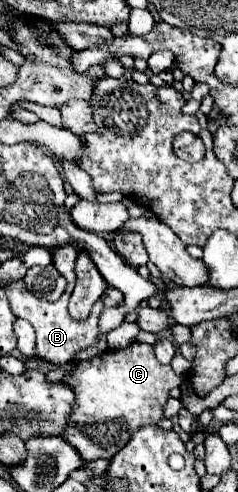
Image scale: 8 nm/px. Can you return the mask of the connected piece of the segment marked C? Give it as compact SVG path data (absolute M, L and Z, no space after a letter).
M131 343L125 349L105 351L103 355L93 357L89 361L79 361L75 373L63 383L67 383L73 389L75 405L73 405L73 409L69 413L67 429L61 433L61 439L65 439L69 445L75 447L75 451L85 461L83 467L89 469L91 461L97 461L97 459L111 461L111 457L119 449L123 449L125 441L129 441L133 431L137 431L141 425L159 423L159 419L163 419L163 407L167 403L169 391L173 387L181 385L181 377L171 369L171 365L161 365L153 357L153 347L151 345Z

